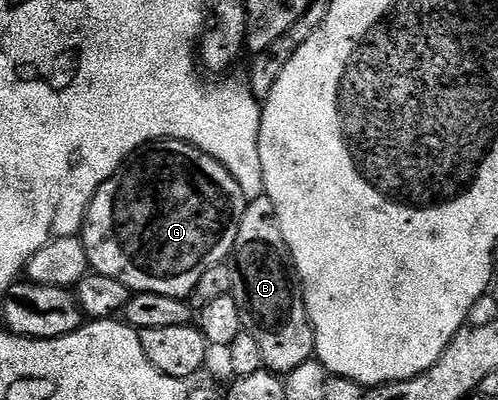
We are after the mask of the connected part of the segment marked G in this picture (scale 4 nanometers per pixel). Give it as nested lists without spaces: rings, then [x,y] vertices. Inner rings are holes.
[[[169,139],[148,146],[134,162],[105,181],[89,205],[81,238],[90,270],[121,281],[132,293],[144,291],[187,299],[197,281],[201,281],[205,269],[228,262],[248,202],[234,177],[192,143]]]

